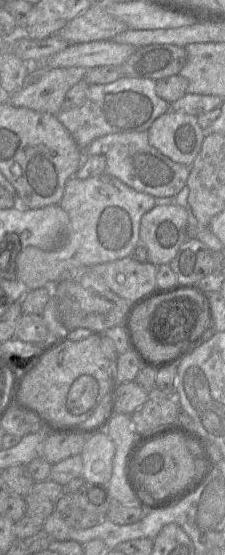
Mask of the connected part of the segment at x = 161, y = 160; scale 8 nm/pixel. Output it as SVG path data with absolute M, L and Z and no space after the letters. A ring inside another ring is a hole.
M147 131L111 133L95 139L84 151L85 156L103 155L106 158L105 173L118 178L136 191L148 193L155 198L175 197L187 184L190 167L176 163L149 143Z

